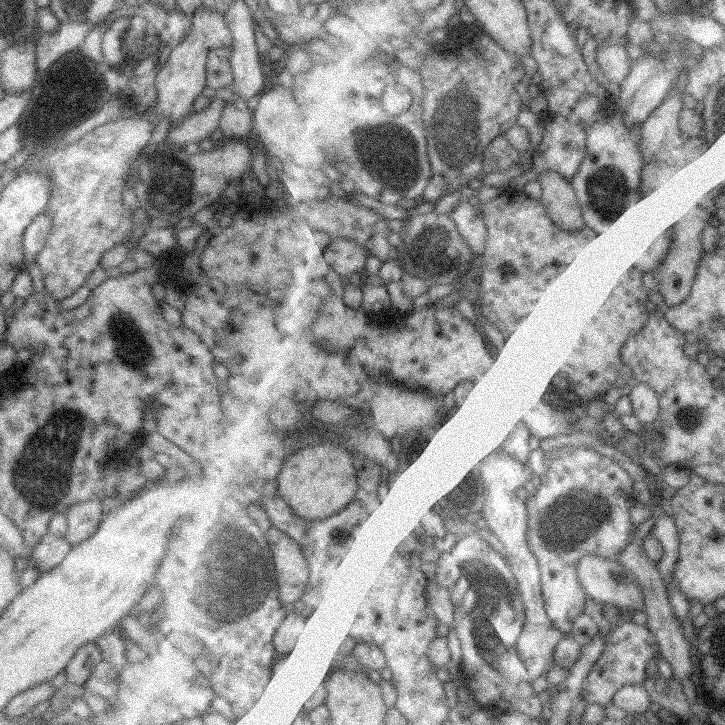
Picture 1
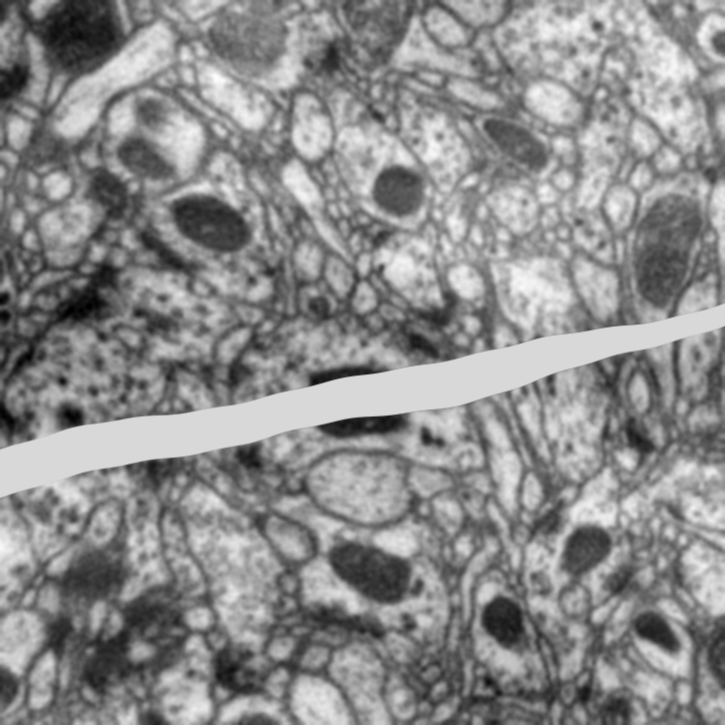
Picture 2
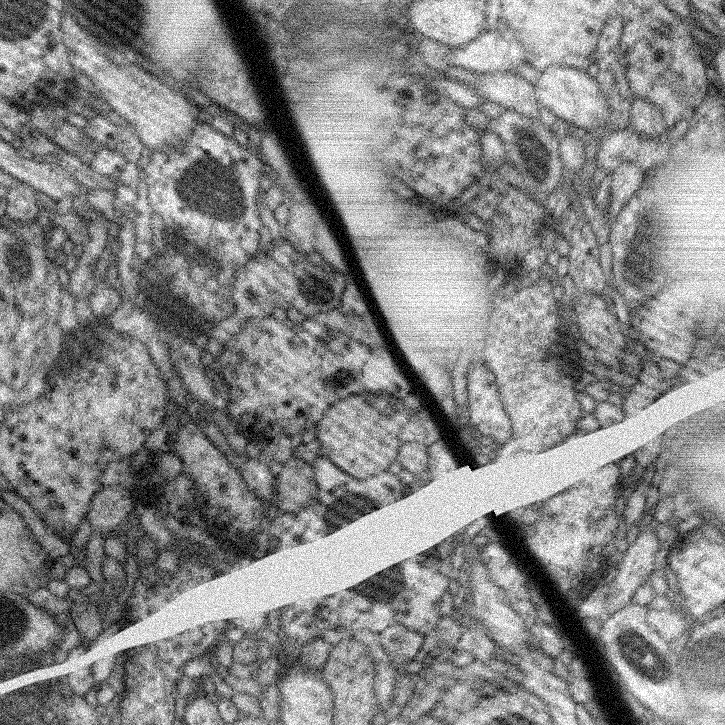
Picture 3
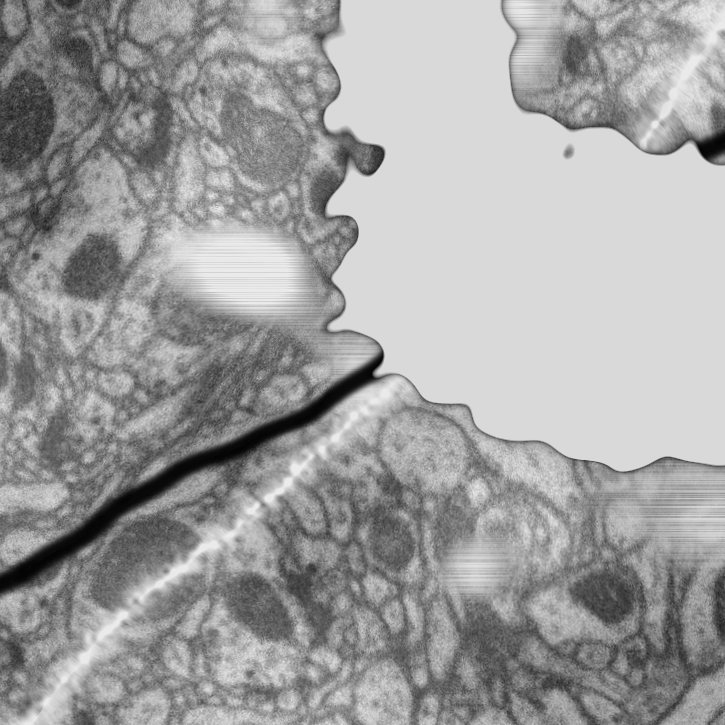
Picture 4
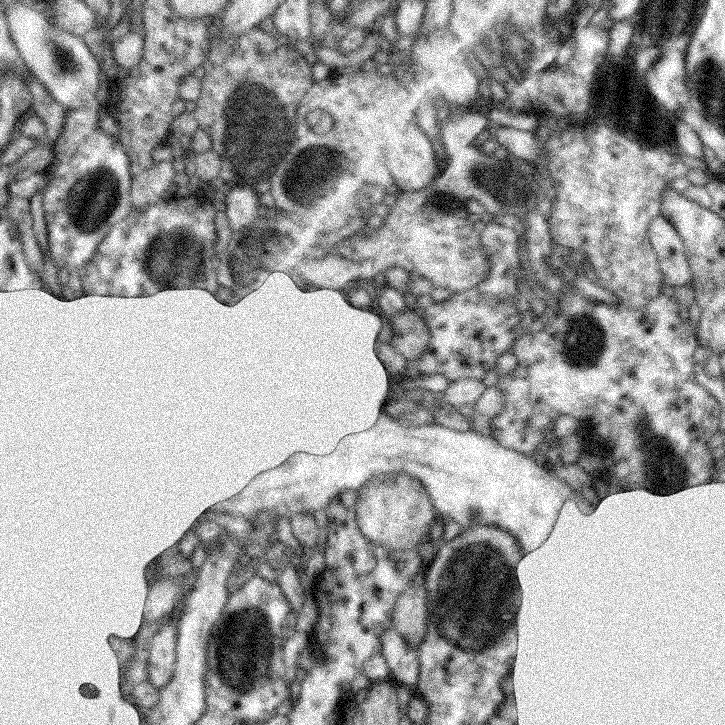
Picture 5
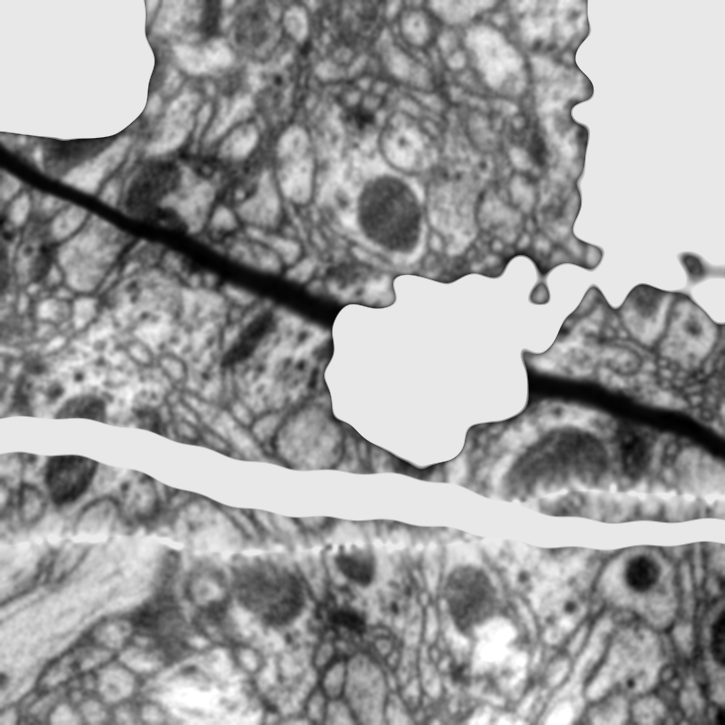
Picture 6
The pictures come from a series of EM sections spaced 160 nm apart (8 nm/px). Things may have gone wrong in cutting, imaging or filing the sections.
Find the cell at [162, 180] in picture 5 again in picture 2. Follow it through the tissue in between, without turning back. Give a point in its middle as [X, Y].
[600, 288]

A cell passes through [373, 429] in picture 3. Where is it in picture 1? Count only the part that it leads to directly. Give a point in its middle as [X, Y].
[318, 481]

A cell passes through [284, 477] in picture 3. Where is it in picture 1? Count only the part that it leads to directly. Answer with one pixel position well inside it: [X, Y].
[292, 572]

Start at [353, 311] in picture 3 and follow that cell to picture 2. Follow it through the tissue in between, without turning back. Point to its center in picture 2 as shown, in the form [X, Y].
[364, 297]

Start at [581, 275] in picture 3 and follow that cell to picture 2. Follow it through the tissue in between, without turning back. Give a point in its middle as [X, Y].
[602, 138]

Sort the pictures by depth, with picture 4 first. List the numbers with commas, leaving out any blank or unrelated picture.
4, 5, 1, 6, 2, 3

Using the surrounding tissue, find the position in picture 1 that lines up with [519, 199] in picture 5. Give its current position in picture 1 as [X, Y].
[172, 190]

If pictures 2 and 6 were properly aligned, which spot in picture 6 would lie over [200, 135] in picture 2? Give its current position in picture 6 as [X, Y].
[194, 189]

